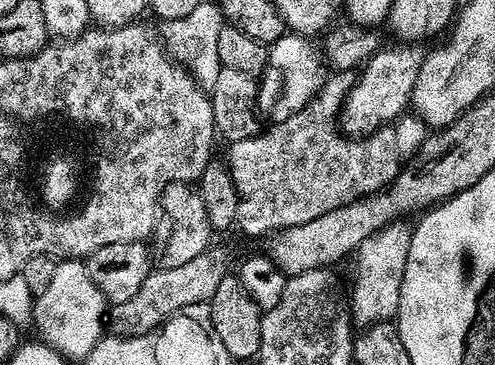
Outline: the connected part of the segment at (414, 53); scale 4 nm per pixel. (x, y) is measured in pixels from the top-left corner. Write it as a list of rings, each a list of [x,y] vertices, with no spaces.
[[[402,42],[394,47],[398,48],[383,47],[361,65],[360,71],[362,73],[360,71],[357,73],[355,82],[350,87],[350,92],[342,104],[340,113],[340,128],[347,137],[369,137],[377,132],[379,128],[393,125],[394,121],[407,111],[410,104],[410,95],[416,86],[416,74],[420,74],[420,66],[424,59],[424,48],[418,42]]]

